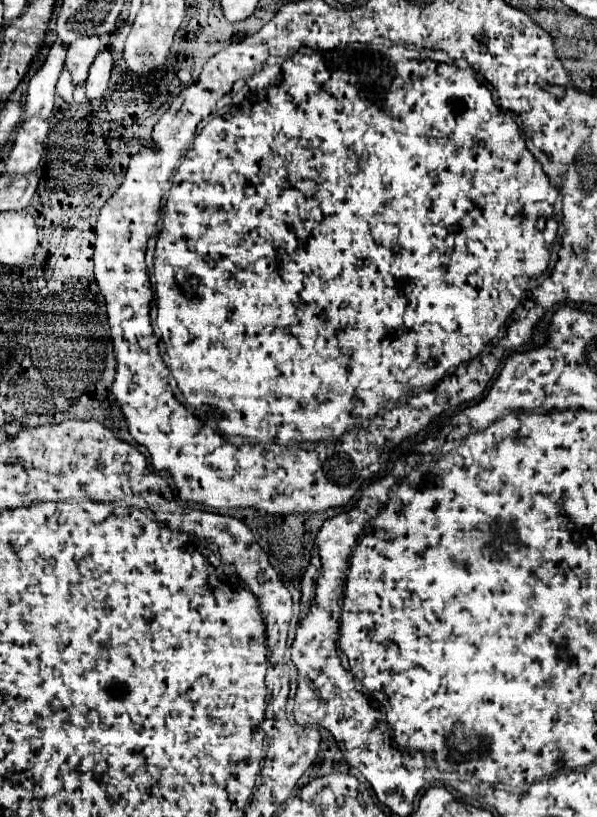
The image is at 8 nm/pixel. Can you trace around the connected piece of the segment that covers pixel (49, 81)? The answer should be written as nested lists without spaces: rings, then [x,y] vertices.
[[[55,44],[49,50],[49,56],[43,68],[29,80],[25,106],[23,106],[23,118],[51,116],[51,106],[55,104],[55,84],[63,70],[63,62],[65,62],[65,48]]]

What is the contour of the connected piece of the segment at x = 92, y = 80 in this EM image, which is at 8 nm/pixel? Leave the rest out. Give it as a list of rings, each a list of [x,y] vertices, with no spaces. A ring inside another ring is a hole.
[[[103,52],[101,56],[95,58],[91,70],[89,70],[89,78],[87,78],[87,98],[101,98],[107,84],[109,84],[109,76],[111,76],[111,68],[113,68],[113,60],[109,52]]]

